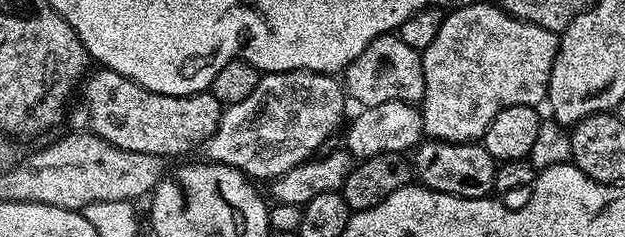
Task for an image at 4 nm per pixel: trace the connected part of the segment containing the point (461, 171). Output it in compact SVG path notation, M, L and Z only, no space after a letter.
M427 139L414 150L413 173L427 189L458 197L489 197L495 187L496 160L481 143Z

